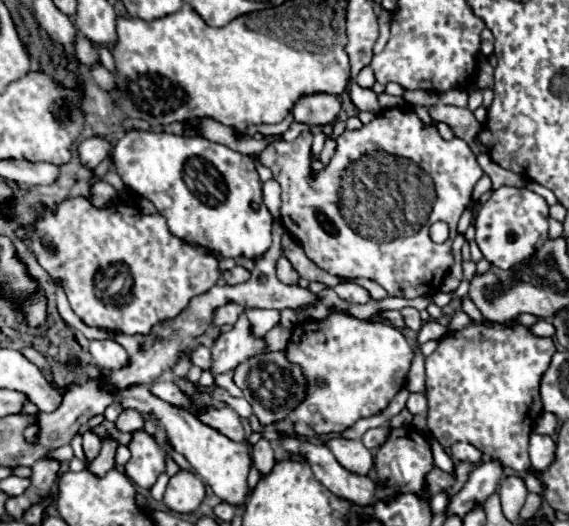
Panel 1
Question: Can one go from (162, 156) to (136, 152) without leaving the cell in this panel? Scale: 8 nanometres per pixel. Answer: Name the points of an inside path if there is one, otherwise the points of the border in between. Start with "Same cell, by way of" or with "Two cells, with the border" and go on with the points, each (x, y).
Same cell, by way of (149, 154)

